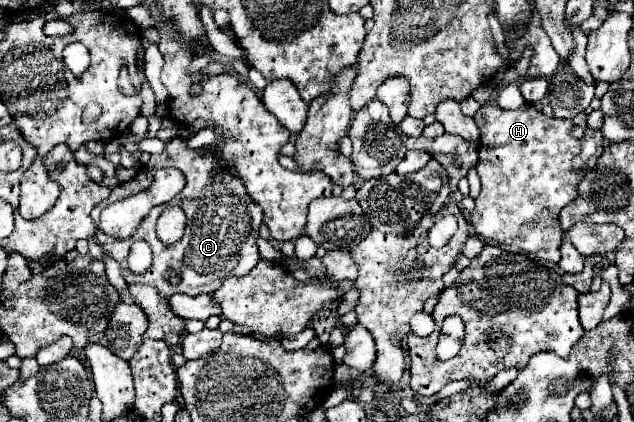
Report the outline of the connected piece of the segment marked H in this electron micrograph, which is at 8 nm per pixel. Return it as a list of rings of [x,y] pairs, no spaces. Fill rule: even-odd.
[[[488,102],[488,104],[484,104],[484,106],[476,112],[474,120],[476,120],[476,124],[478,124],[480,130],[482,130],[482,134],[480,134],[480,146],[478,146],[478,158],[480,158],[480,160],[478,160],[478,166],[476,166],[478,176],[480,176],[480,182],[482,182],[482,190],[480,190],[478,198],[476,198],[476,208],[474,208],[472,216],[470,216],[470,222],[472,222],[472,226],[474,226],[474,230],[476,230],[476,234],[478,234],[482,240],[492,240],[492,242],[496,242],[496,244],[500,244],[500,246],[510,246],[510,248],[504,248],[504,250],[508,250],[508,252],[526,254],[526,256],[532,258],[532,260],[546,260],[546,262],[554,262],[554,264],[556,264],[558,258],[560,258],[558,246],[560,246],[562,234],[564,234],[562,228],[560,228],[560,224],[558,224],[558,214],[560,214],[560,210],[562,210],[570,200],[576,198],[576,184],[578,184],[578,178],[580,178],[580,172],[574,168],[574,158],[582,152],[584,140],[596,138],[598,132],[596,132],[596,130],[590,130],[590,128],[586,126],[586,114],[578,114],[578,116],[572,118],[572,120],[560,120],[560,118],[550,118],[550,116],[546,116],[544,112],[536,110],[532,104],[524,104],[524,106],[520,106],[518,110],[502,110],[496,102]],[[572,126],[584,126],[584,128],[586,128],[586,138],[584,138],[584,140],[574,138],[574,136],[570,134],[570,128],[572,128]]]

